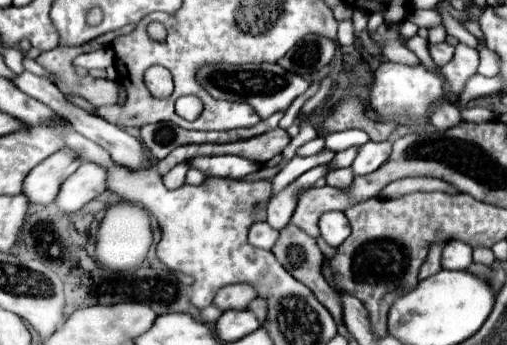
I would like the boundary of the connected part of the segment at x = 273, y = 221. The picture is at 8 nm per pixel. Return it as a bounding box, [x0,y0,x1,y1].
[267,165,327,229]

